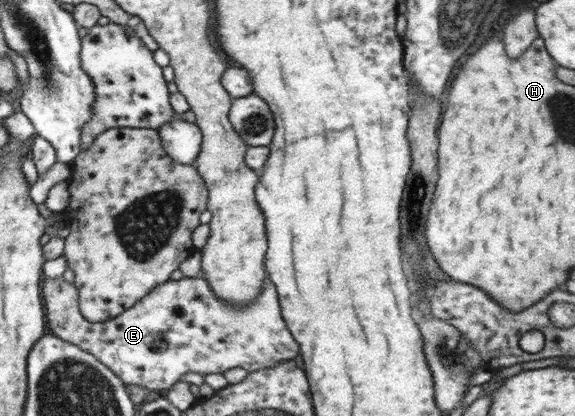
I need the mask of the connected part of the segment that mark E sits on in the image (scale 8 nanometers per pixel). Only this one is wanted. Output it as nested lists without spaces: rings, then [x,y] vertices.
[[[185,277],[170,280],[156,286],[146,297],[124,311],[123,314],[105,322],[92,323],[79,307],[79,288],[64,278],[49,279],[43,285],[50,331],[68,343],[78,344],[84,351],[91,352],[100,359],[100,363],[109,368],[124,383],[140,385],[152,391],[170,389],[186,373],[224,373],[234,367],[242,367],[248,372],[274,367],[276,364],[293,360],[299,354],[299,345],[287,328],[281,314],[276,288],[266,279],[261,292],[247,305],[236,306],[217,298],[209,283],[202,277]]]

